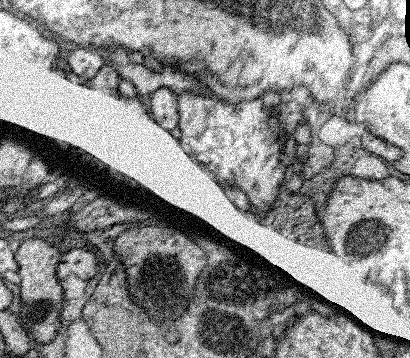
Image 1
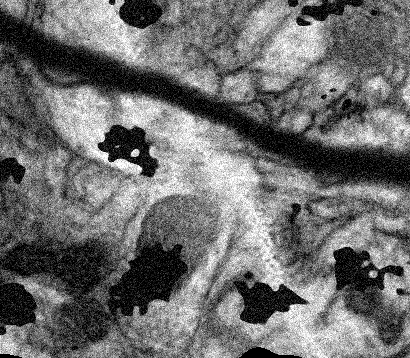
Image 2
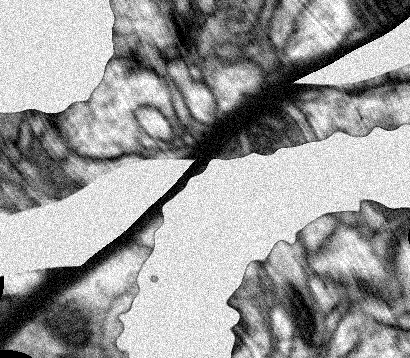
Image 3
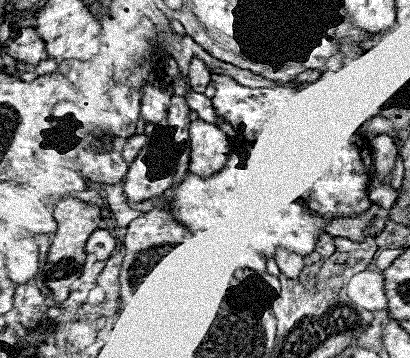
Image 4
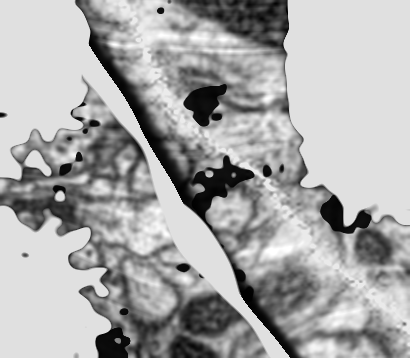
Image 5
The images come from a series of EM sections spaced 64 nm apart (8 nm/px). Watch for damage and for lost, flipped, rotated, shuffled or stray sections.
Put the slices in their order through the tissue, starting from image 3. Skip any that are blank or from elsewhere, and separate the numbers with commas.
3, 2, 4, 1, 5

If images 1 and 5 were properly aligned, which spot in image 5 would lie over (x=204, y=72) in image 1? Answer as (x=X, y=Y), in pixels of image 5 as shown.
(x=222, y=77)

